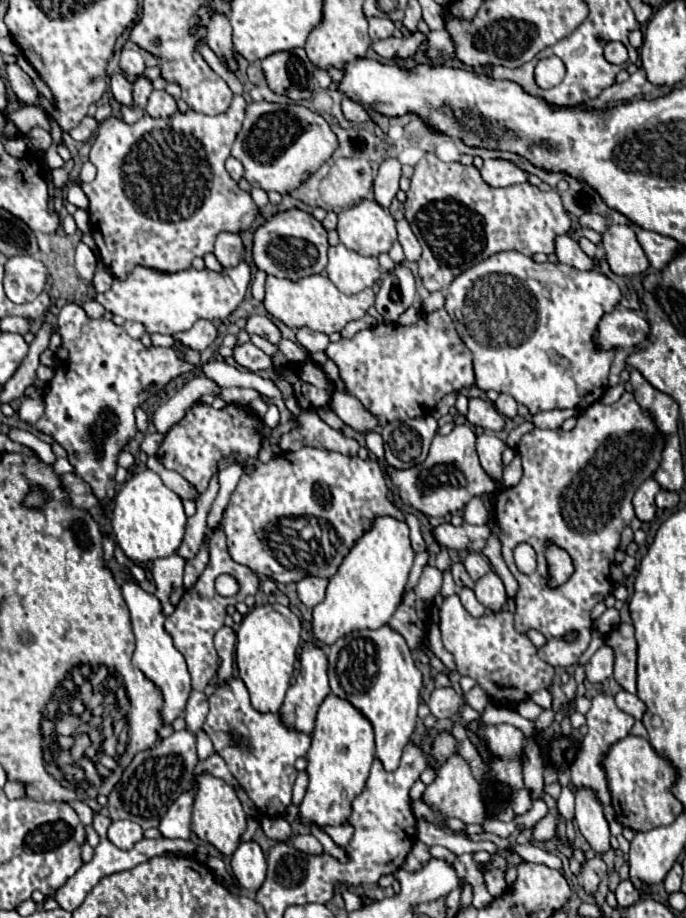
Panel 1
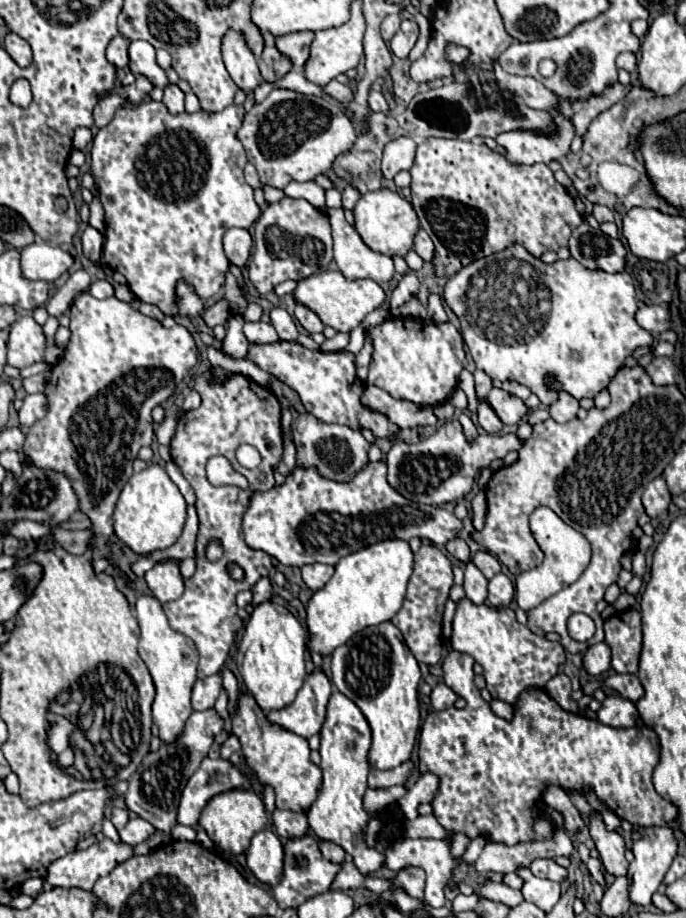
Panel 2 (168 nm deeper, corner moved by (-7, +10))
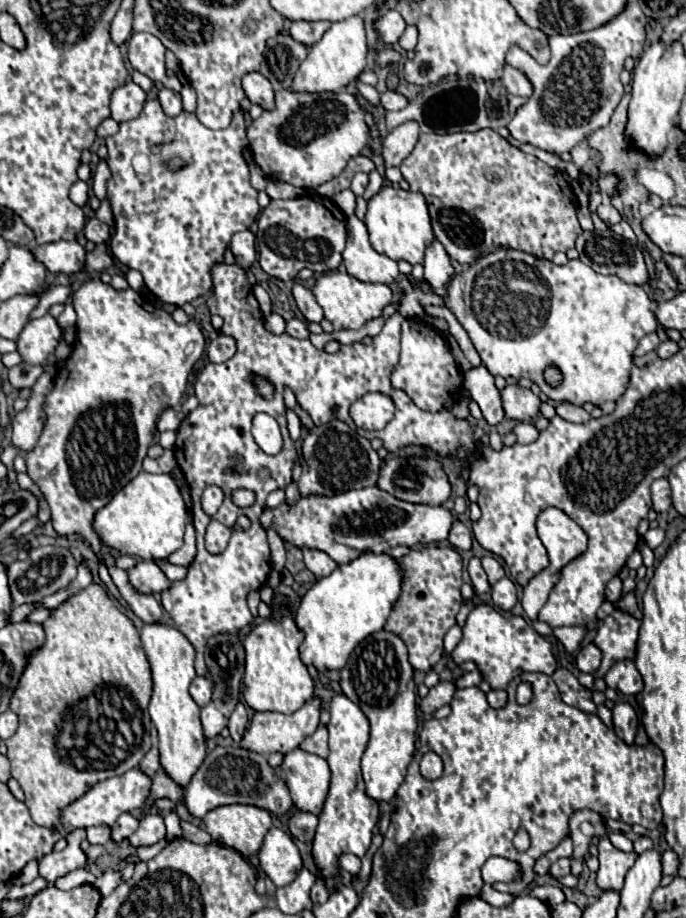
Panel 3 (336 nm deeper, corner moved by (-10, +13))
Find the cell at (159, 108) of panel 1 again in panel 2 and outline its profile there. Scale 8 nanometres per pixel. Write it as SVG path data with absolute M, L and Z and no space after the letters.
M167 85L165 95L163 95L163 103L173 115L183 113L185 111L185 93L177 85Z

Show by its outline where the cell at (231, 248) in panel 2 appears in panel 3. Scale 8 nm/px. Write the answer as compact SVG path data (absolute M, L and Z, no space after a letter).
M250 230L236 232L232 236L230 248L232 248L232 254L236 258L236 264L242 266L244 270L256 262L256 244L254 244L254 234Z

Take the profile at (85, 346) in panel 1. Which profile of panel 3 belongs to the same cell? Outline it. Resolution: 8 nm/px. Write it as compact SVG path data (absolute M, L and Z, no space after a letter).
M98 276L84 282L74 292L72 300L78 314L78 340L70 358L56 374L54 390L46 396L46 424L40 434L40 440L32 452L24 454L28 464L28 476L38 484L50 506L54 530L60 536L80 534L84 540L88 540L96 556L106 560L114 584L118 586L124 600L132 606L132 612L144 624L164 622L164 612L154 600L154 596L136 592L128 582L126 572L114 566L114 558L110 554L100 552L102 542L92 528L92 518L96 510L106 506L114 498L114 494L118 494L142 470L142 460L146 458L146 450L156 434L158 416L166 408L180 404L188 384L188 376L204 352L204 336L196 320L178 324L166 310L152 306L136 290L114 290Z

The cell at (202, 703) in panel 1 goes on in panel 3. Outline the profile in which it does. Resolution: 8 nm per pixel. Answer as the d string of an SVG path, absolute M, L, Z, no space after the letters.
M202 676L194 678L194 682L190 686L190 696L200 708L206 706L210 702L210 696L212 696L212 682L208 678L202 678Z

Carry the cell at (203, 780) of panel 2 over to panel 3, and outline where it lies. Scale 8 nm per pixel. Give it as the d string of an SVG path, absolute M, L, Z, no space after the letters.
M218 746L212 752L208 752L206 760L184 790L184 802L190 814L196 818L204 818L206 812L226 804L250 804L276 816L288 814L294 806L280 768L272 768L264 756L240 746Z

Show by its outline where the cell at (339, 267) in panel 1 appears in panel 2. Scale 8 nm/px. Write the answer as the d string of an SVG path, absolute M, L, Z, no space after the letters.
M323 209L333 227L333 253L339 271L347 279L373 279L377 283L387 283L393 279L395 269L389 255L371 251L351 227L345 217L343 209Z

